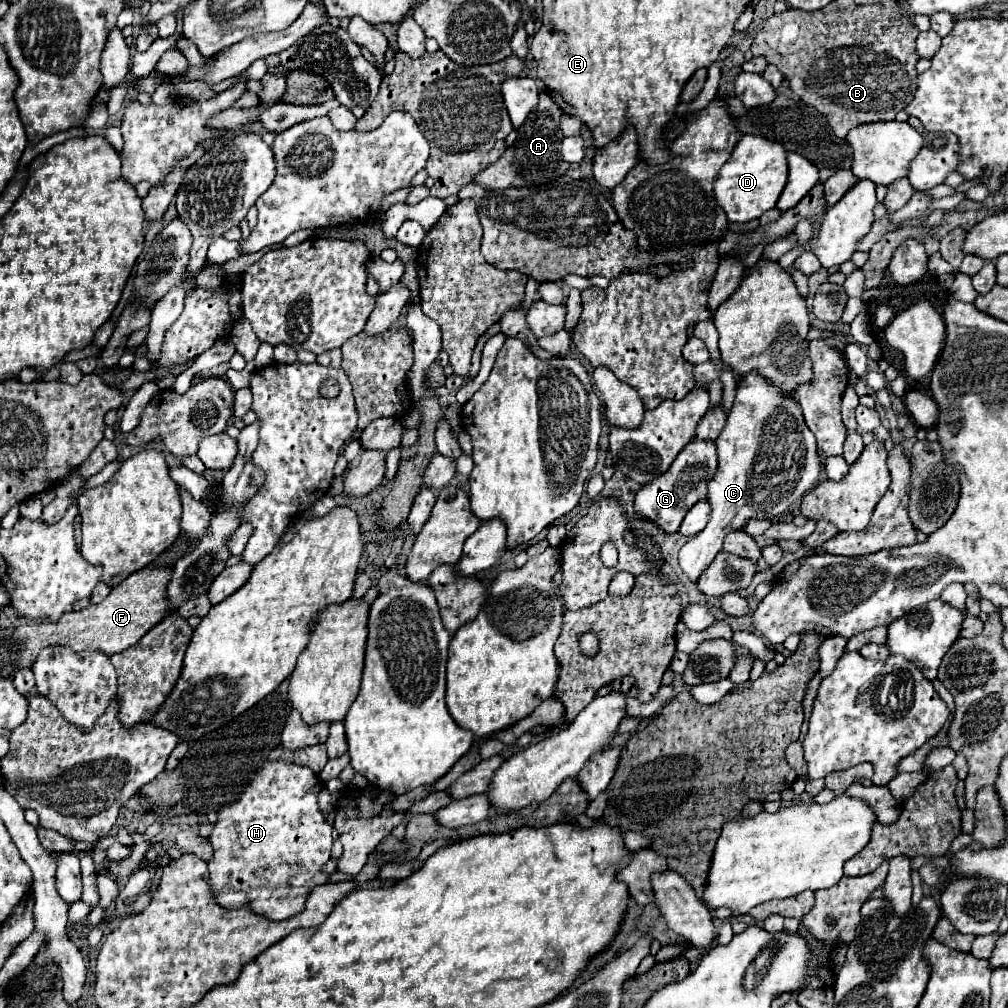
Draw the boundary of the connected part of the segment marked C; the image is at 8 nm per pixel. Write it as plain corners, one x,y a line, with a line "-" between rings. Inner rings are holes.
747,375
747,379
737,379
737,395
733,401
731,411
727,413
727,423
723,431
719,433
719,439
715,441
717,451
719,451
719,467
715,477
709,481
709,493
707,499
711,503
711,519
707,527
691,537
679,551
679,565
683,573
689,577
689,581
697,583
703,571
711,565
715,555
721,551
723,539
729,531
741,529
749,519
775,519
783,511
789,509
797,499
801,499
819,479
821,465
819,465
819,455
815,449
815,437
807,429
801,407
797,399
779,387
771,383
769,379
763,379
761,375

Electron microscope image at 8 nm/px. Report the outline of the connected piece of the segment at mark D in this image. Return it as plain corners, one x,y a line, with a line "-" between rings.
743,135
735,145
729,161
721,167
713,191
719,207
733,223
747,223
759,219
765,211
777,205
777,199
787,183
787,151
781,143
769,141
759,135

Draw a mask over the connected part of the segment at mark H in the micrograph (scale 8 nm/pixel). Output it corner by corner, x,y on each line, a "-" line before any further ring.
265,761
239,801
219,811
219,819
209,837
213,845
213,859
209,861
211,887
217,895
219,905
223,907
241,907
249,903
255,913
281,921
303,911
305,897
309,891
321,883
327,883
321,867
329,861
331,855
331,831
325,815
319,809
319,793
323,791
321,777
309,767
299,767
287,761

